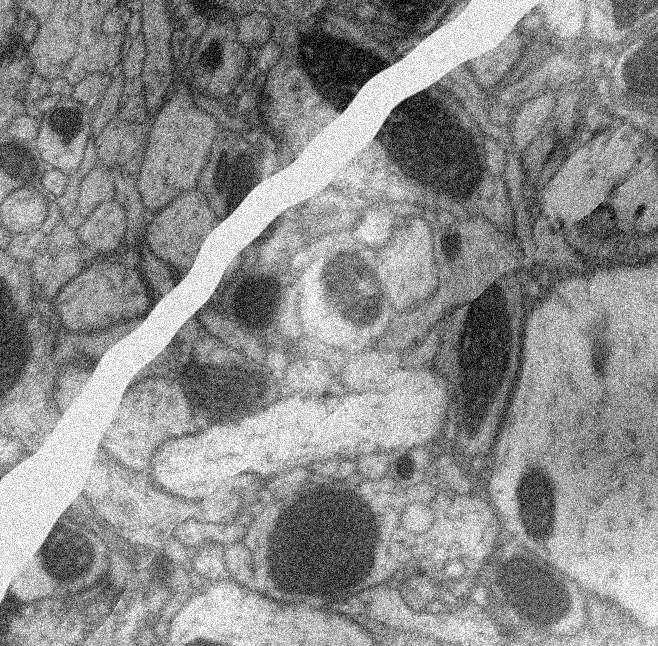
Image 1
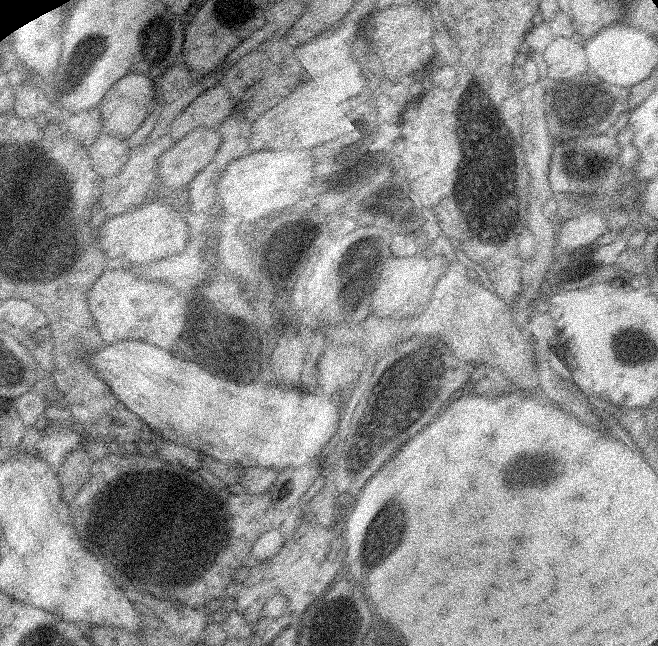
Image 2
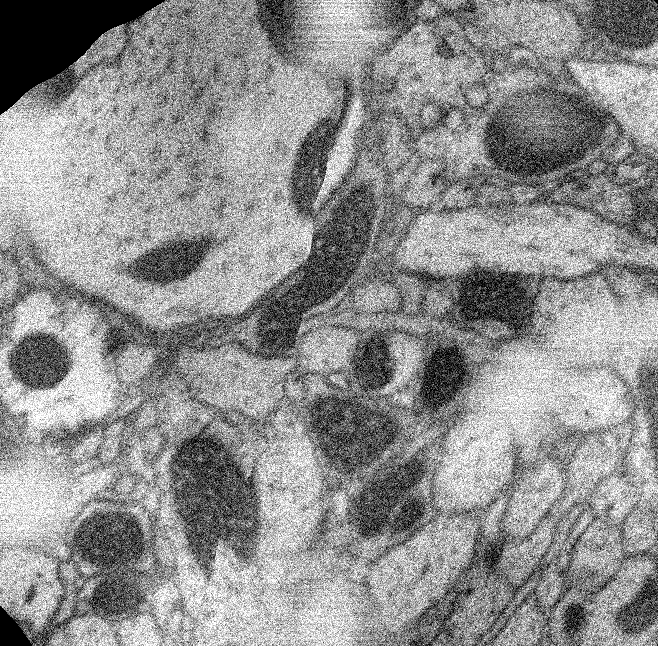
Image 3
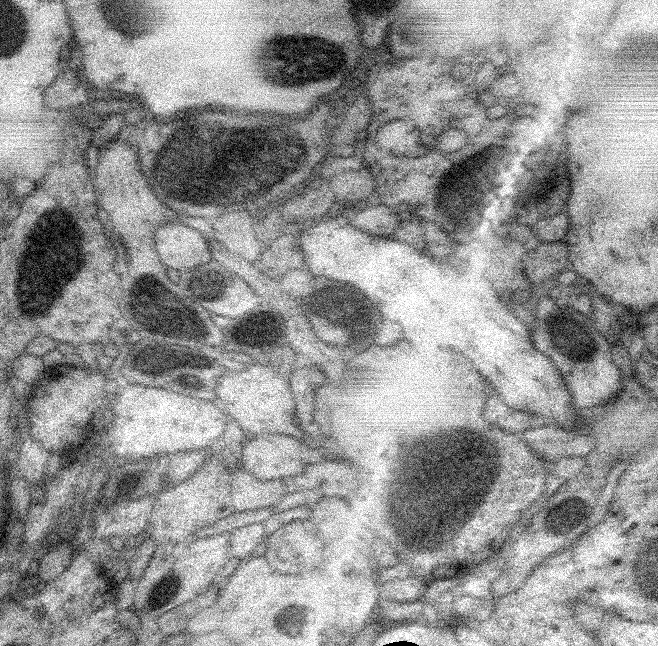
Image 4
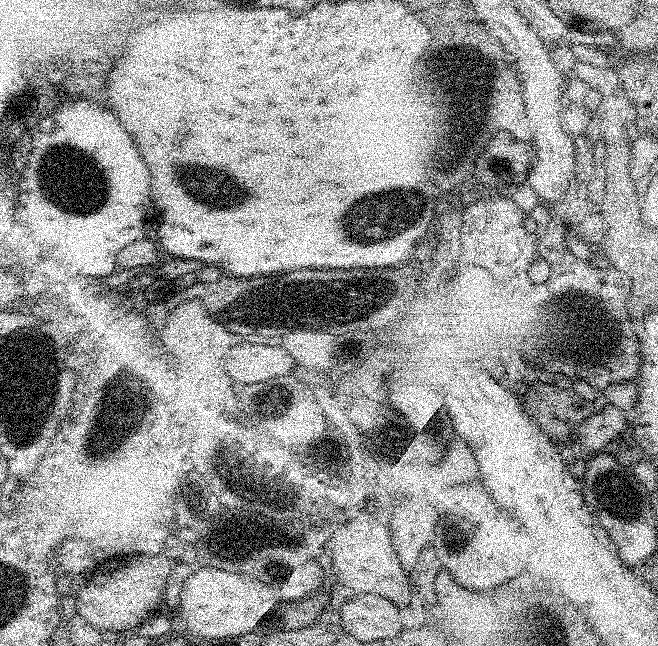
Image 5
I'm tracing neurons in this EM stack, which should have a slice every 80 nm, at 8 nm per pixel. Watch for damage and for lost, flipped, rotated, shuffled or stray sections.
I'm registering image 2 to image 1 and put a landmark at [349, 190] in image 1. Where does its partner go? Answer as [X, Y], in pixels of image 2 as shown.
[406, 172]

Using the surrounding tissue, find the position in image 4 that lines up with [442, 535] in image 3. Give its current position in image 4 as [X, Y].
[203, 410]

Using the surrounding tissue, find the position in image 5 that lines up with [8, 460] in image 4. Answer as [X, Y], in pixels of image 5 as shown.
[62, 635]

